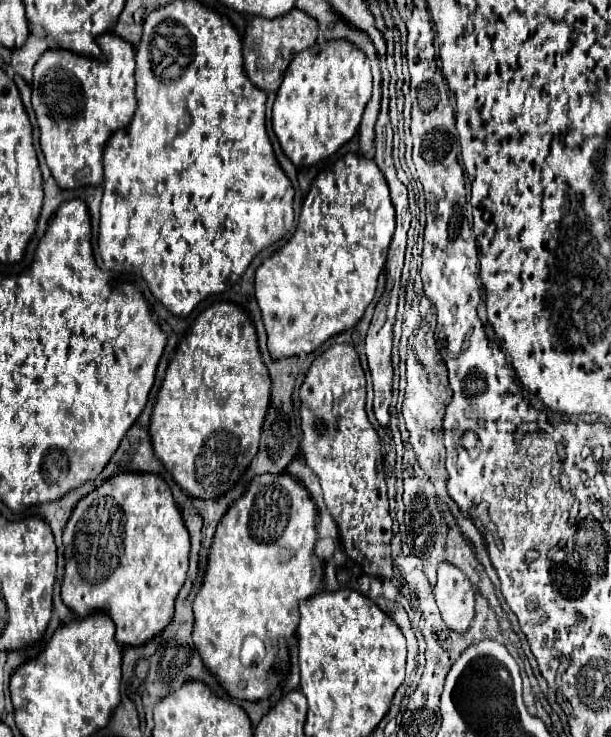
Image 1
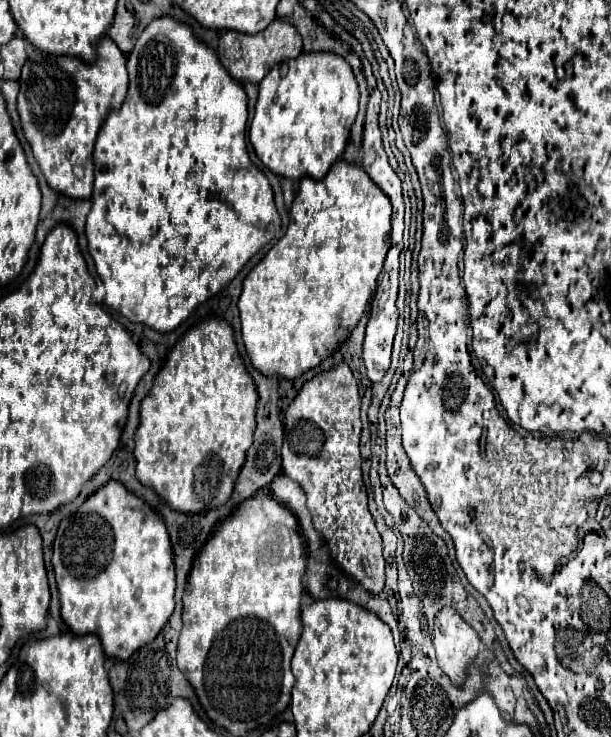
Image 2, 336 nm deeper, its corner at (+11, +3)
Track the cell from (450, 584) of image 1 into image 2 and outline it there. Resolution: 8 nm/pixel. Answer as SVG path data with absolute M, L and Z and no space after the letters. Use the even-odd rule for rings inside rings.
M442 607L434 617L432 643L440 669L460 685L466 677L466 665L478 655L482 645L478 633L452 607Z

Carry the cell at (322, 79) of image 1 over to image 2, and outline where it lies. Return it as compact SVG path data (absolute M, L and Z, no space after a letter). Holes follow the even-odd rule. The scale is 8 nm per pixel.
M312 51L302 53L296 59L288 59L272 67L272 71L262 79L256 113L250 123L250 143L262 163L280 177L300 179L310 175L322 179L334 161L342 155L350 127L358 113L358 83L352 73L352 67L344 57L330 51Z

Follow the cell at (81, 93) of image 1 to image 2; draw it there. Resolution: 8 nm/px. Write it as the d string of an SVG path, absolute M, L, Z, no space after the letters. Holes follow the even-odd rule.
M102 37L98 43L96 59L92 63L84 63L76 57L54 57L42 51L36 51L22 67L20 77L20 95L18 95L18 113L22 121L24 135L32 147L32 153L48 181L48 185L68 197L88 199L92 195L94 185L94 161L92 151L98 137L98 131L112 109L118 109L124 101L128 90L128 71L126 57L112 43L112 39Z

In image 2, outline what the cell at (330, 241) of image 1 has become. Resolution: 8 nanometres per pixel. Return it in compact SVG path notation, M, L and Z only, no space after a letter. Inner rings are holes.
M336 161L324 179L314 181L312 177L304 177L300 181L300 191L290 209L290 225L288 225L286 235L266 253L266 257L244 279L244 291L238 301L238 311L240 311L240 321L242 321L242 339L244 339L246 353L252 361L252 365L264 375L280 375L286 379L296 379L304 371L314 369L322 359L326 359L342 341L346 341L350 337L352 329L364 315L364 311L368 307L368 299L372 297L372 293L376 289L376 279L382 271L382 263L388 253L388 247L390 247L390 199L388 199L388 195L384 195L384 191L376 183L372 183L372 179L368 177L368 173L362 167L346 163L346 161Z

